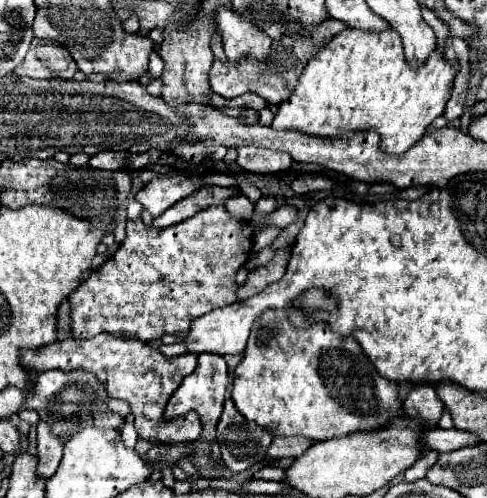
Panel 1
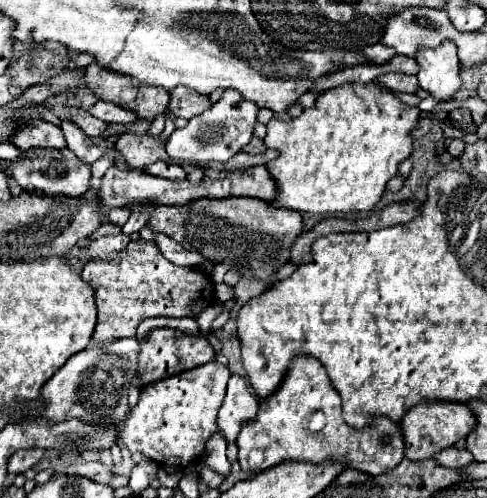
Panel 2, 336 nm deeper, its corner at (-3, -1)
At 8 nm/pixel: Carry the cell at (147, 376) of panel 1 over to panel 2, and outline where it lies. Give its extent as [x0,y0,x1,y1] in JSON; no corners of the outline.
[136,329,214,389]

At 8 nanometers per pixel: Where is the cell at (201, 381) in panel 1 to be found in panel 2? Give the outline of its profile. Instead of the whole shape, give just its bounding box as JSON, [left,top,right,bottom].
[122,361,230,467]

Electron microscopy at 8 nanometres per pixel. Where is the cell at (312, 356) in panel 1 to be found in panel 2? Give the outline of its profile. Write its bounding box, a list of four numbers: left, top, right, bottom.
[236,355,404,475]

